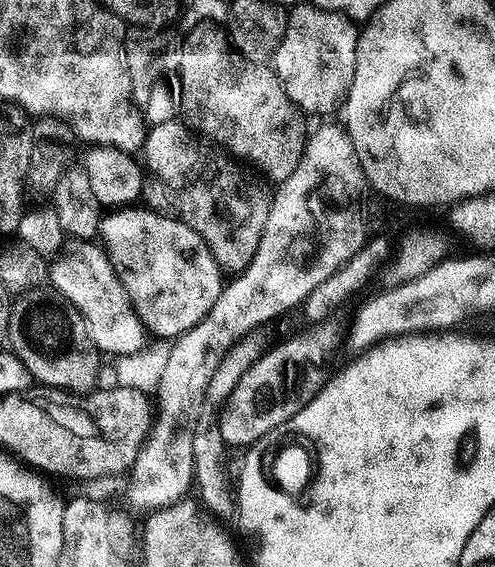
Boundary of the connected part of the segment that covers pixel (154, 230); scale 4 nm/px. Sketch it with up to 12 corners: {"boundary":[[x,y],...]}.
{"boundary":[[112,210],[98,240],[153,337],[189,332],[222,273],[175,215]]}

